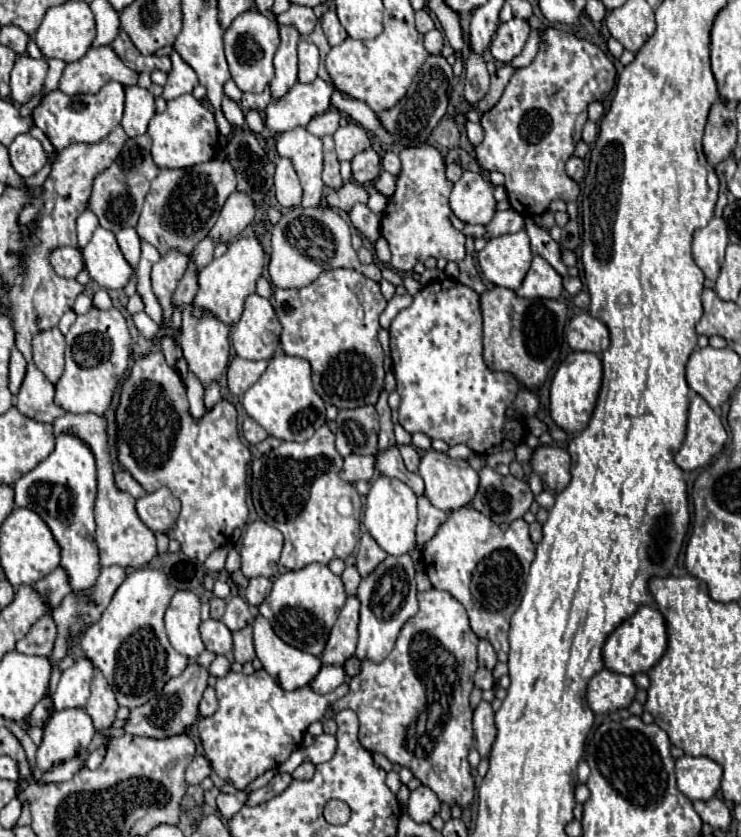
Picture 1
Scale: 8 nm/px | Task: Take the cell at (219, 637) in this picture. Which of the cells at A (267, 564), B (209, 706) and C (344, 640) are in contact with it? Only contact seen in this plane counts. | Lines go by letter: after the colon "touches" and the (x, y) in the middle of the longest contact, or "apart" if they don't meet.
A: apart
B: apart
C: apart

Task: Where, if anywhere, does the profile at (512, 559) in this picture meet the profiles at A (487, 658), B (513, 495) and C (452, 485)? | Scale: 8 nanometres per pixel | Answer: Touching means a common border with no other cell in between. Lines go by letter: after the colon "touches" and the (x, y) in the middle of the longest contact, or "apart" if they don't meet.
A: touches (492, 645)
B: touches (485, 515)
C: touches (459, 508)

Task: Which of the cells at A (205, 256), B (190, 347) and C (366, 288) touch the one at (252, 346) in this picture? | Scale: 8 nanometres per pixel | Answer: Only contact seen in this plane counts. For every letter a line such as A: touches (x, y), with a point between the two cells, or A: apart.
A: apart
B: touches (230, 340)
C: touches (279, 324)

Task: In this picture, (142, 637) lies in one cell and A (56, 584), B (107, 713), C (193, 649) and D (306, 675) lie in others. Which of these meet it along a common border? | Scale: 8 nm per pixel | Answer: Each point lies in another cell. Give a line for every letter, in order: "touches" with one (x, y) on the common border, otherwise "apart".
A: apart
B: touches (109, 685)
C: touches (167, 635)
D: apart

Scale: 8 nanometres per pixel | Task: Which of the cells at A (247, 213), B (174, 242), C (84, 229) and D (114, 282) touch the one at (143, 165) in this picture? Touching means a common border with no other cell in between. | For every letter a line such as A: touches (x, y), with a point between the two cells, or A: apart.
A: apart
B: touches (145, 197)
C: touches (95, 215)
D: touches (107, 229)

